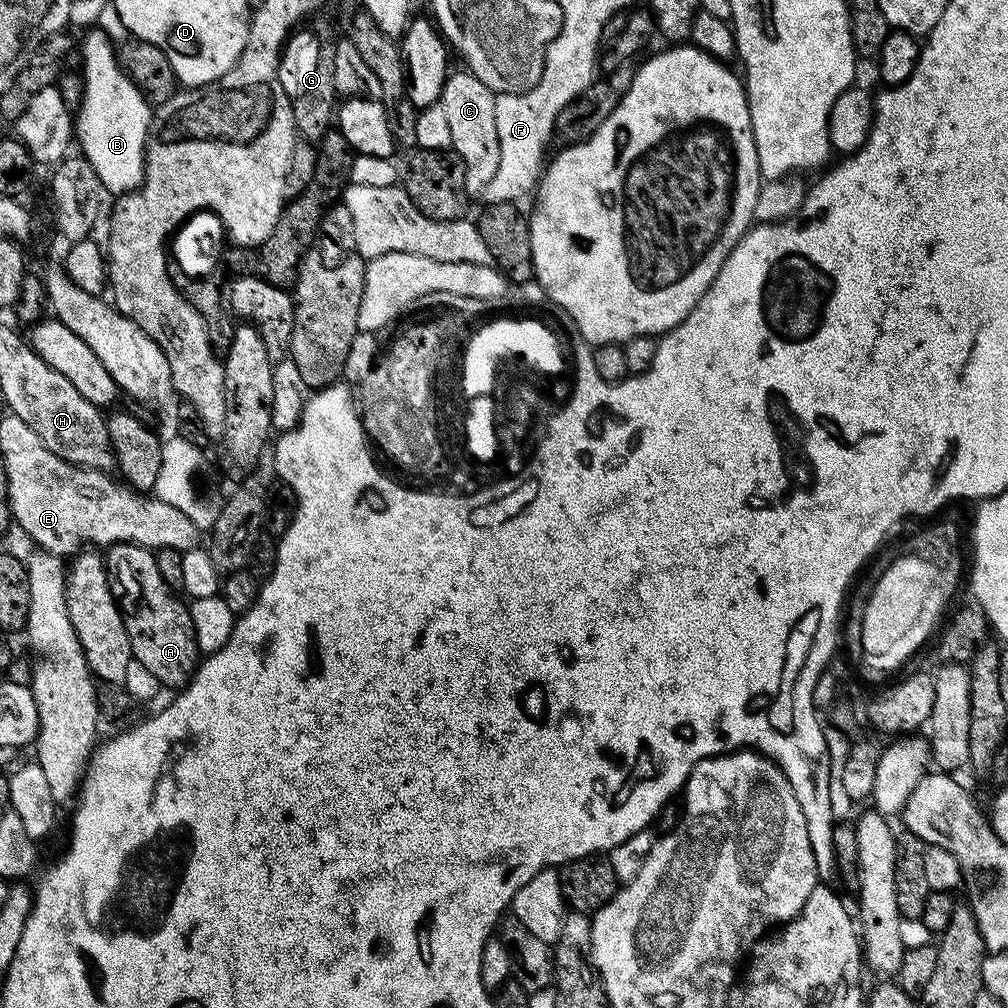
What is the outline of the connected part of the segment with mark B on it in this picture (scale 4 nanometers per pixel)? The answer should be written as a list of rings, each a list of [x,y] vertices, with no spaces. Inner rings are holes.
[[[89,31],[88,37],[82,40],[82,52],[84,48],[84,98],[74,116],[74,140],[84,159],[98,174],[102,186],[109,193],[123,194],[133,192],[144,182],[144,148],[148,145],[148,128],[152,125],[153,109],[150,107],[144,95],[128,77],[124,67],[119,62],[117,49],[112,48],[112,40],[104,32]]]

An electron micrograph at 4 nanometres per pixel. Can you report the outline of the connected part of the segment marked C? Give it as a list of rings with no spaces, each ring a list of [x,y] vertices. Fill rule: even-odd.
[[[467,70],[453,71],[444,84],[439,104],[446,106],[446,122],[450,125],[451,151],[457,152],[466,166],[466,190],[483,193],[498,170],[498,122],[494,122],[496,96],[477,76]]]

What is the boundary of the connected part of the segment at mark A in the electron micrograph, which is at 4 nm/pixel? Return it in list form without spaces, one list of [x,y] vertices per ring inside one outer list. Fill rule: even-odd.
[[[134,543],[113,544],[106,552],[106,567],[108,570],[108,585],[114,594],[117,606],[120,608],[126,626],[126,634],[130,638],[132,659],[142,662],[142,665],[146,666],[150,674],[154,674],[154,678],[165,689],[183,689],[191,682],[192,676],[196,673],[202,653],[200,647],[196,645],[194,622],[192,621],[189,605],[187,603],[183,604],[176,597],[179,595],[162,578],[162,574],[158,574],[155,551]]]

